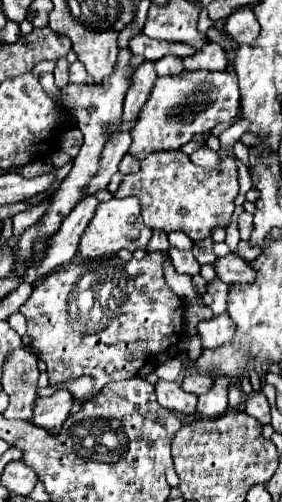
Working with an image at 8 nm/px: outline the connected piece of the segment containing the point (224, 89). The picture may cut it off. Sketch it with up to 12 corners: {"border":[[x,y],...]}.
{"border":[[235,72],[159,76],[129,154],[177,150],[239,116]]}

